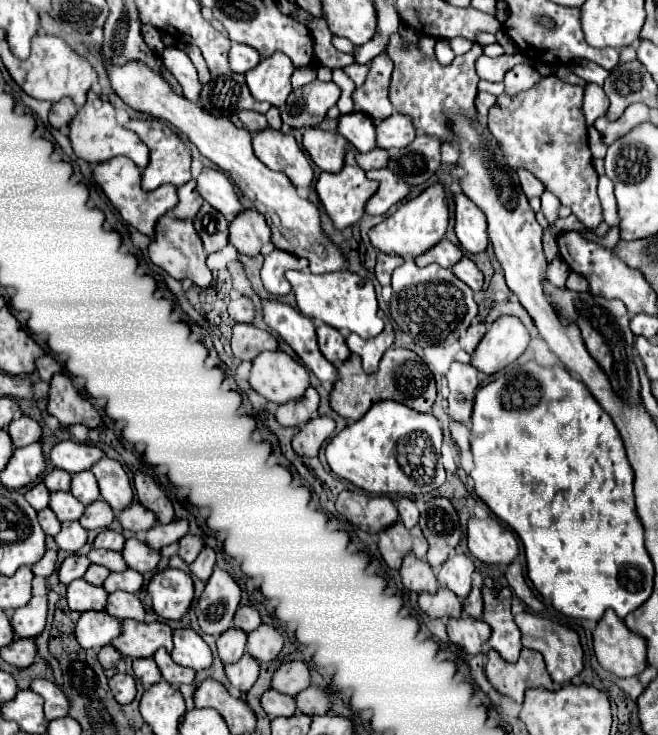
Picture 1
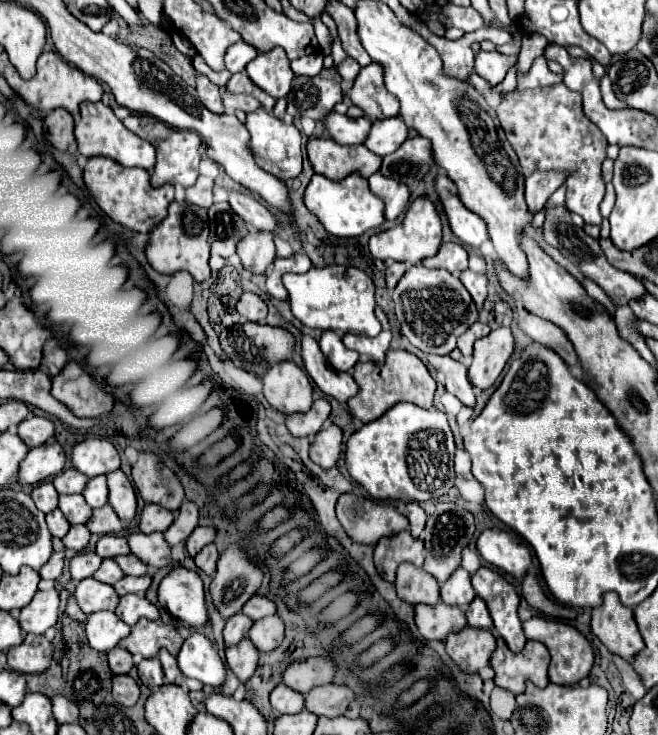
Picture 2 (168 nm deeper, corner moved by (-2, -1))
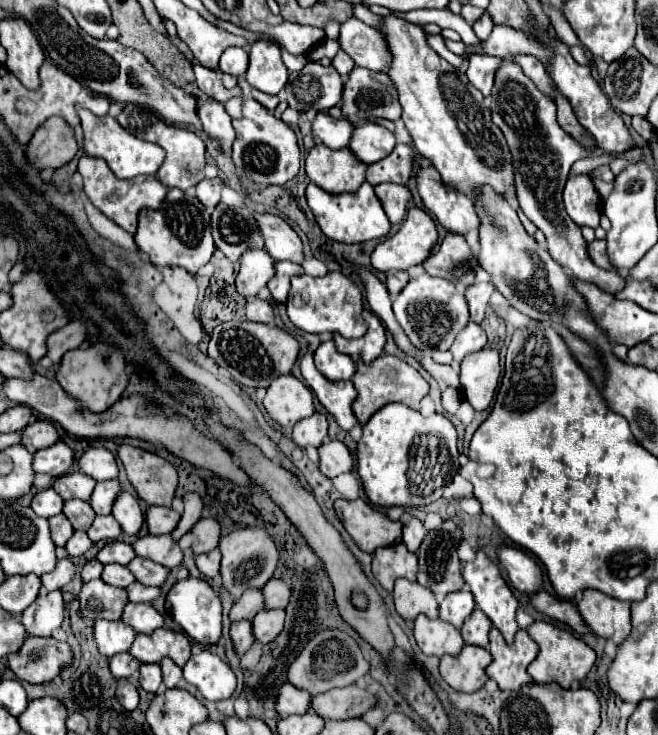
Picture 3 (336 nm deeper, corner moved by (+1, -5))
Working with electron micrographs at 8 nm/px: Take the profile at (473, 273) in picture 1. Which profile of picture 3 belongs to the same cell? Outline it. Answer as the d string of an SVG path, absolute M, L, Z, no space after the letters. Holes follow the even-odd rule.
M488 274L482 280L474 280L473 286L469 286L465 290L465 298L469 302L469 312L471 312L471 320L481 324L483 318L485 318L485 310L491 294L495 291L495 288L491 282L491 277Z

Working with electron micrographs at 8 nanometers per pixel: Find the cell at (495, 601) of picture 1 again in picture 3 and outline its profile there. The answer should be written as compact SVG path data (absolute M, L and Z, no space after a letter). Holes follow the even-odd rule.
M475 552L475 560L463 564L463 580L467 582L471 594L475 596L477 608L481 608L485 612L485 616L493 622L495 628L499 628L499 632L503 634L505 642L511 644L511 638L515 636L515 632L519 630L517 622L515 622L515 610L517 610L517 598L513 596L511 588L507 586L507 582L503 580L497 564L485 554L485 552Z

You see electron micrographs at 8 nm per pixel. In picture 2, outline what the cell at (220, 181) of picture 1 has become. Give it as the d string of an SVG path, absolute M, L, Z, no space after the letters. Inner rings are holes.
M228 192L228 204L252 228L266 230L266 232L274 230L276 226L274 214L264 204L260 204L256 198L246 196L242 192Z

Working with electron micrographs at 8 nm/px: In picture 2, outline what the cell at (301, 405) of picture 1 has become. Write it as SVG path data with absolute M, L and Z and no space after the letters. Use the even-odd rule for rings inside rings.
M326 398L312 402L308 412L296 412L286 416L286 428L292 436L310 436L316 434L330 416L330 404Z

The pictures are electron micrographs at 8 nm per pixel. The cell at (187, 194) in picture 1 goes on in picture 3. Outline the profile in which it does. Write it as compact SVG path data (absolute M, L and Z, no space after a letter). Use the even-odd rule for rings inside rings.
M205 178L197 184L197 198L205 204L205 206L217 206L219 198L221 198L221 190L223 190L225 182L221 178Z

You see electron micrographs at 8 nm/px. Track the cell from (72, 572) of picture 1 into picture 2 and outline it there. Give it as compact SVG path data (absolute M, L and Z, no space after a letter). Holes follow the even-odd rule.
M80 552L70 560L70 576L72 580L84 580L92 576L100 568L102 558L96 552Z

